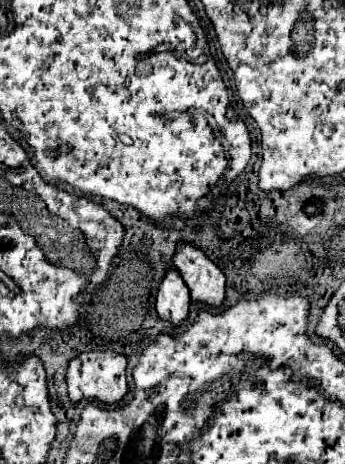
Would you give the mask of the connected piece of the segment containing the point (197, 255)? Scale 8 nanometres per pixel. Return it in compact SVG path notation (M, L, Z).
M182 244L174 256L174 264L190 288L190 296L194 302L202 302L210 308L218 308L226 298L226 278L224 272L208 260L198 248L192 244Z

